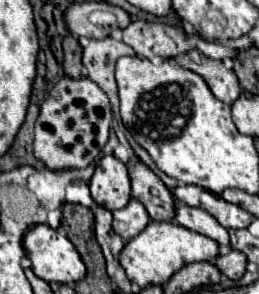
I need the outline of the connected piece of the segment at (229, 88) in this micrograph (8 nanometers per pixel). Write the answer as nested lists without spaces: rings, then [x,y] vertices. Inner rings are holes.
[[[199,50],[181,54],[175,60],[181,66],[185,66],[187,70],[193,70],[195,74],[203,76],[203,80],[207,82],[207,86],[211,88],[211,92],[215,94],[217,100],[221,100],[225,104],[233,104],[239,98],[239,94],[241,94],[239,80],[233,70],[227,70],[223,66],[223,62],[211,60],[211,58],[203,56]]]

